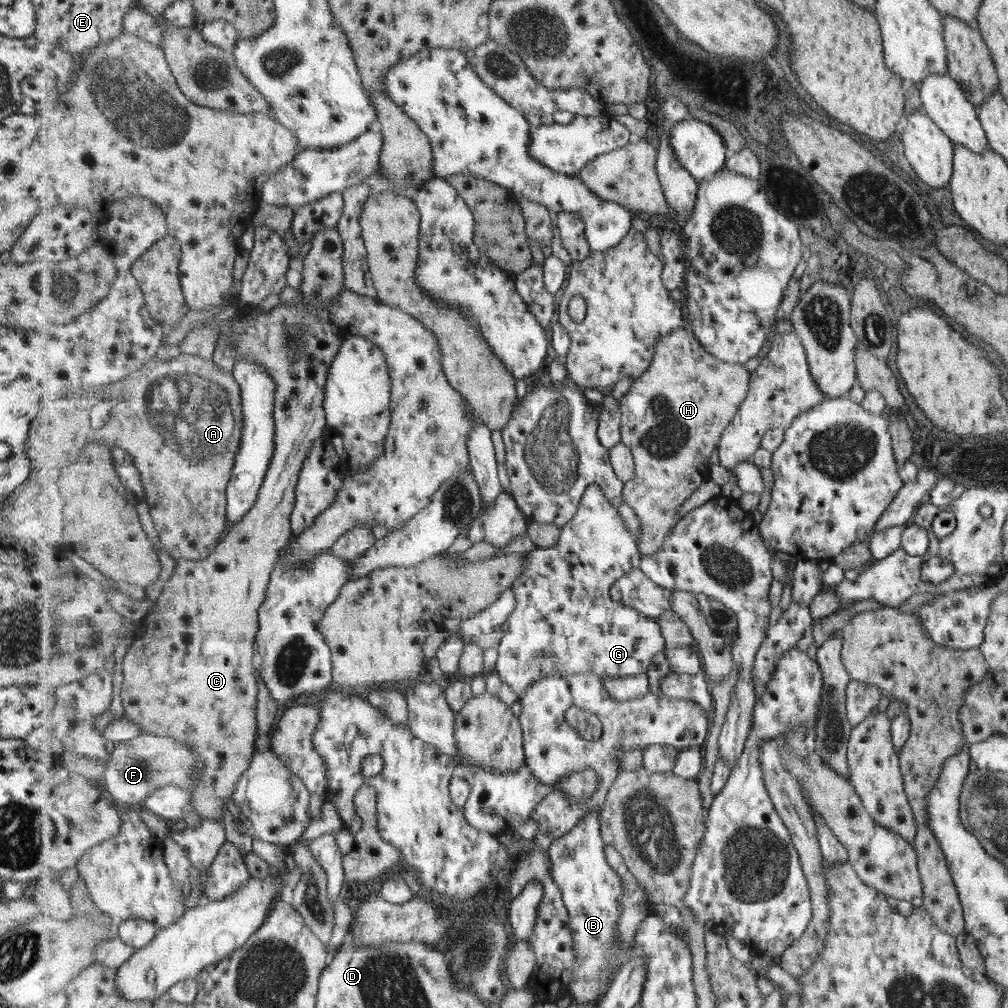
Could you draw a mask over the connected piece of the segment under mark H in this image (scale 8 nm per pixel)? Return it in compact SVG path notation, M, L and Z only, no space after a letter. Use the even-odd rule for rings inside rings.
M679 328L675 332L671 332L667 336L660 339L660 342L656 346L656 355L652 360L651 367L643 376L639 376L637 380L633 381L631 390L628 396L625 396L621 400L620 408L618 411L618 419L621 424L622 430L622 442L631 448L634 454L634 460L636 464L635 478L630 482L624 484L624 502L635 509L635 513L642 519L642 537L637 540L637 545L642 554L649 555L658 552L661 549L661 545L665 542L667 534L678 524L681 518L678 516L679 508L690 498L693 494L708 481L709 476L709 460L713 456L713 452L718 450L721 438L724 435L725 429L731 424L733 418L735 418L737 411L740 410L740 406L744 403L750 390L750 382L752 378L752 372L748 372L742 364L728 363L724 360L718 359L710 352L705 350L698 338L690 328Z

